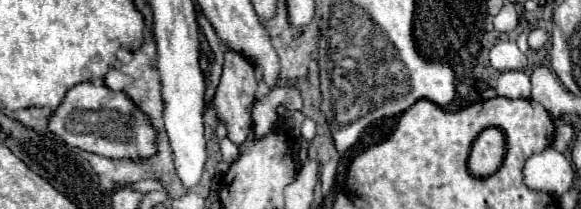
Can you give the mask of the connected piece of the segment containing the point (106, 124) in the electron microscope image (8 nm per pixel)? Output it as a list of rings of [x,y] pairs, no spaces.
[[[86,81],[68,91],[64,103],[50,117],[48,129],[68,145],[96,153],[106,159],[146,161],[156,155],[156,129],[150,117],[126,95],[108,89],[104,83]]]

